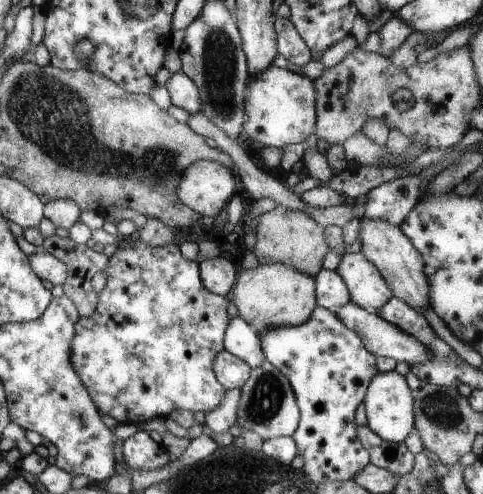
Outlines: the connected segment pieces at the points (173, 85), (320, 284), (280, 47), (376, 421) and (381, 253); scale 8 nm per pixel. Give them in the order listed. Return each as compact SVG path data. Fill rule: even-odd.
M182 70L168 80L166 90L172 98L172 105L185 110L188 115L203 112L201 93L196 84Z
M322 270L314 276L317 305L334 311L351 301L350 292L337 271Z
M278 17L275 28L277 34L277 52L281 56L299 67L310 62L313 58L312 52L298 35L296 28L289 19Z
M396 371L387 372L375 377L370 384L369 394L366 396L366 418L368 428L372 429L382 440L393 444L404 443L408 434L414 430L414 412L416 404L412 400L413 393L410 392L404 376L396 374Z
M362 221L360 239L362 253L368 258L390 288L393 297L408 304L415 312L424 314L431 306L431 284L425 269L425 260L413 242L402 233L399 227L390 225L385 221Z

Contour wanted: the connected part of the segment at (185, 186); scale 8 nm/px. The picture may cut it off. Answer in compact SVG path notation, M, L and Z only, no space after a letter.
M215 161L190 164L178 182L178 197L202 217L214 218L236 192L236 178Z

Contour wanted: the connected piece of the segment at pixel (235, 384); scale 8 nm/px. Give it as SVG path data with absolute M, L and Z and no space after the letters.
M225 349L217 353L213 361L213 372L225 389L242 389L251 376L252 368Z

